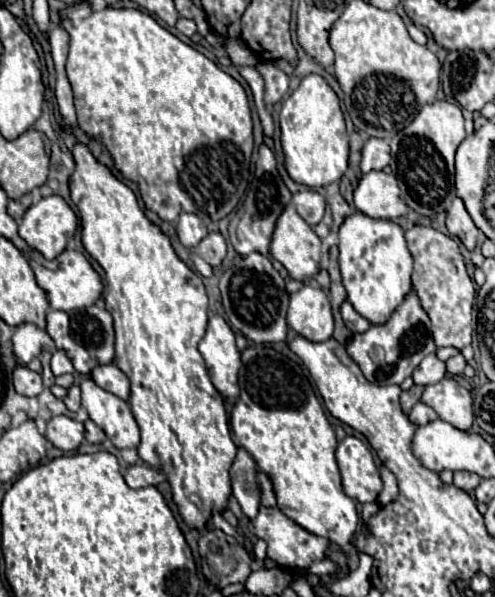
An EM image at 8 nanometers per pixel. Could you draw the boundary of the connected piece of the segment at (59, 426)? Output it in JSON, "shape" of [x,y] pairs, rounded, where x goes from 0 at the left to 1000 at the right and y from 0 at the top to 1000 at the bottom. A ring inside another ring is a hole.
{"shape":[[[109,697],[97,704],[97,717],[89,727],[113,750],[121,754],[154,754],[170,737],[170,710],[137,700],[137,697]]]}

